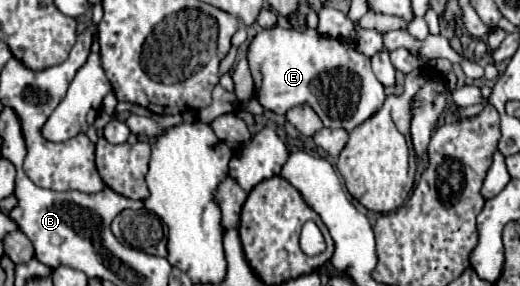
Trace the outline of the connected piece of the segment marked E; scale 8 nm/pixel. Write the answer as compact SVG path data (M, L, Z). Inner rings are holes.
M283 27L263 29L251 41L247 57L249 57L249 67L255 79L255 95L259 103L273 113L287 113L295 105L309 105L319 115L325 127L353 131L363 121L373 117L385 101L385 89L373 75L371 59L363 55L355 47L355 43L323 37L315 29L305 29L305 31L283 29Z

